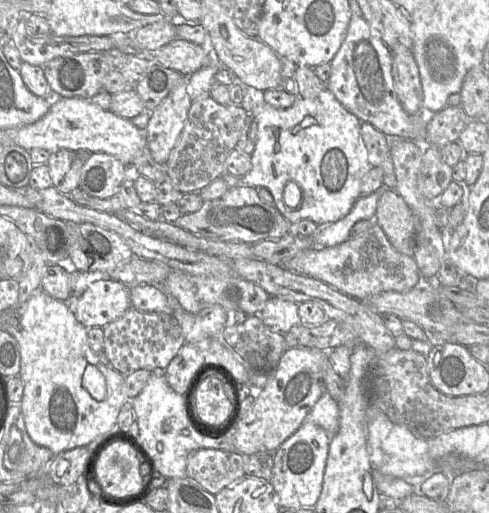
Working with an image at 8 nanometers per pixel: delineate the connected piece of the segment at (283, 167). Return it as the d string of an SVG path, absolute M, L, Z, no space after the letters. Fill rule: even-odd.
M250 87L249 92L252 99L249 114L256 119L258 128L255 149L251 154L251 169L242 177L243 185L266 188L273 197L275 207L291 226L308 219L320 228L345 217L360 198L363 178L372 168L361 137L362 122L345 109L327 88L315 98L298 97L292 106L285 109L268 105L263 98L264 91ZM288 182L296 183L302 191L302 201L296 209L289 208L283 201L283 190Z

